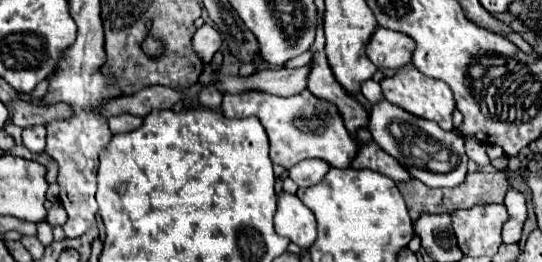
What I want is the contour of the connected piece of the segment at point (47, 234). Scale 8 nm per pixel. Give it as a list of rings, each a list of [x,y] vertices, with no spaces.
[[[39,221],[35,223],[37,225],[37,239],[43,243],[43,245],[49,245],[53,241],[53,233],[51,233],[51,227],[47,225],[47,221]]]

